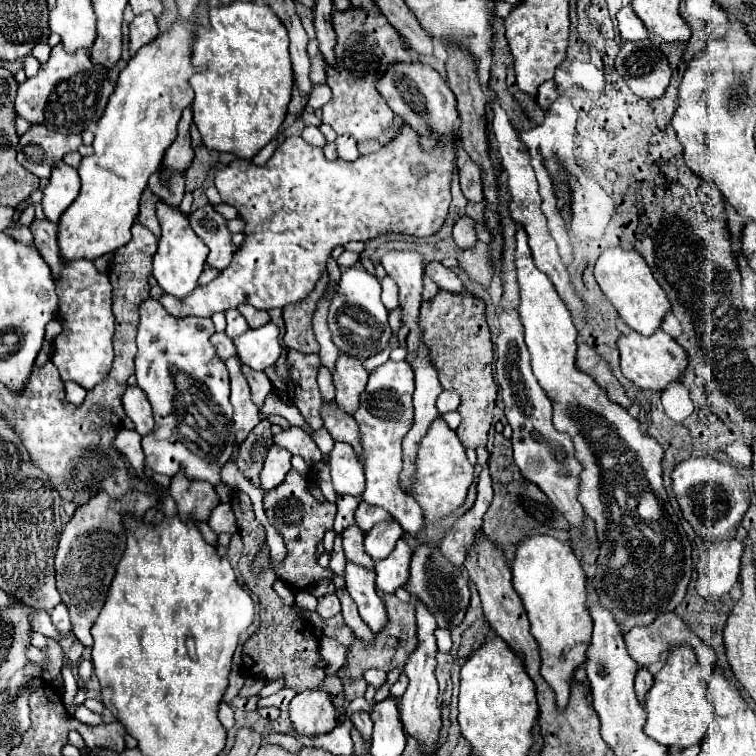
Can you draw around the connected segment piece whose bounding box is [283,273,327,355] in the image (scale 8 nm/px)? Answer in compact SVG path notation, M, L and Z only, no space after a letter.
M327 273L317 281L317 285L309 293L309 297L305 297L299 303L287 305L283 309L283 319L285 319L285 327L287 327L283 341L295 343L297 351L301 351L305 355L319 353L319 343L315 341L313 329L311 329L311 317L313 317L313 311L315 311L319 299L323 297L325 289L327 289Z

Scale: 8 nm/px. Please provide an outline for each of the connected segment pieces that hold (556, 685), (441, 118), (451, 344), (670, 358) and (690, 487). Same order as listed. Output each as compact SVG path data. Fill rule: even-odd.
M551 535L525 537L517 545L511 569L513 587L523 601L531 623L531 635L539 645L541 677L555 691L555 705L561 711L567 707L575 669L585 663L585 653L591 645L593 621L587 609L587 575L573 547Z
M419 61L411 63L393 63L383 73L383 77L377 81L377 91L383 95L387 105L413 129L421 133L421 145L423 149L433 149L439 145L441 133L453 133L453 125L457 121L457 107L455 107L455 95L451 93L447 81L429 65L423 65Z
M439 291L431 301L423 301L419 321L425 331L425 343L431 349L431 359L439 371L443 389L461 393L461 425L457 429L461 443L471 449L485 447L493 419L491 411L495 409L497 401L497 385L491 379L493 343L485 319L485 303L469 293Z
M633 331L629 335L623 335L617 341L617 345L619 345L619 351L621 351L621 371L623 371L623 375L641 389L661 393L661 391L667 389L669 383L679 381L683 371L689 365L687 351L681 345L677 345L677 341L671 339L663 331L659 331L659 333L651 335L651 337L643 337L643 335Z
M715 457L687 459L673 469L671 479L673 493L683 511L683 517L705 541L715 543L727 541L727 537L735 537L735 529L749 507L747 481L739 475L735 465L731 465L729 461L719 461Z

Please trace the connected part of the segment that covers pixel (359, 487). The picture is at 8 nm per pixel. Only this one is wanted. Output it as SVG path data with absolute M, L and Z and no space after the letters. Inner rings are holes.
M335 443L333 451L329 453L329 467L335 491L361 499L365 489L363 465L349 443Z

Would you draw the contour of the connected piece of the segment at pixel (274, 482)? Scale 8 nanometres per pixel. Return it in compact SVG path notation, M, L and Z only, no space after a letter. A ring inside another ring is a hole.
M273 443L269 447L267 459L265 459L265 465L261 471L261 489L269 491L269 489L277 487L285 479L289 469L291 469L291 453Z

